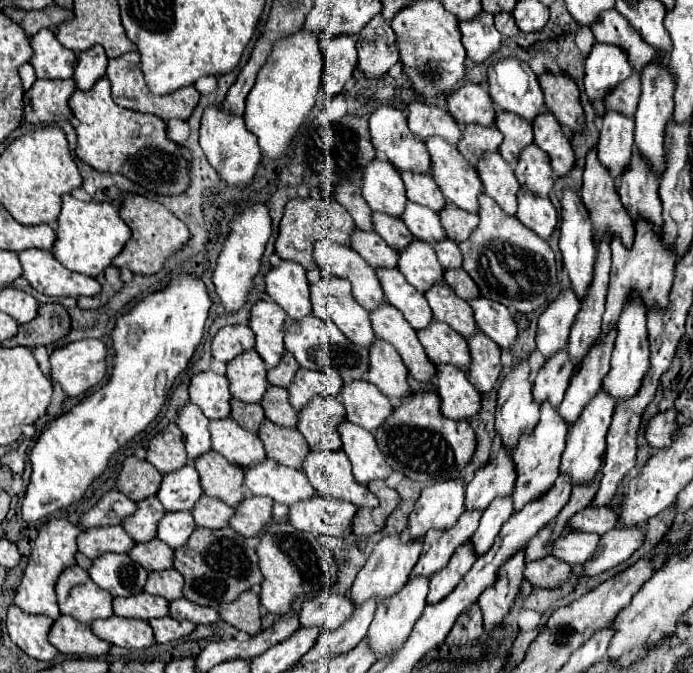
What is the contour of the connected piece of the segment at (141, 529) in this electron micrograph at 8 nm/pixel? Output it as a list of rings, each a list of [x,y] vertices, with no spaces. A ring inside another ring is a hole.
[[[150,495],[138,503],[138,507],[132,515],[122,519],[122,527],[136,543],[144,543],[144,541],[150,541],[156,537],[158,519],[162,519],[164,513],[166,511],[164,511],[162,503],[158,501],[158,497]]]

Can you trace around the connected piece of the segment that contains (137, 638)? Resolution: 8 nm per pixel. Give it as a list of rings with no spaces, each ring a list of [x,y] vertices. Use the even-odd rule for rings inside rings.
[[[112,615],[108,619],[94,619],[90,623],[90,629],[100,639],[126,649],[144,649],[154,643],[154,633],[148,621],[142,619]]]

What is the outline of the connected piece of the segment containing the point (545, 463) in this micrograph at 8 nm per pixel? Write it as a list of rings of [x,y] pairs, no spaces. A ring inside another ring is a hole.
[[[544,401],[540,405],[540,421],[536,423],[536,427],[530,433],[524,433],[518,439],[518,445],[512,451],[512,457],[518,467],[518,479],[516,479],[514,493],[512,493],[514,511],[518,511],[526,503],[530,503],[530,499],[538,499],[538,495],[542,495],[546,489],[550,489],[550,485],[558,477],[560,457],[562,457],[562,451],[566,445],[566,431],[568,431],[568,423],[560,417],[558,409],[552,407],[548,401]]]

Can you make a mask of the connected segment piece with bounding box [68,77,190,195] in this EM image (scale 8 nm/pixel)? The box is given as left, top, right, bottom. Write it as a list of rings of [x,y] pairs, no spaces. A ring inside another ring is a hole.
[[[100,77],[90,91],[76,89],[68,103],[78,123],[74,127],[78,159],[98,171],[122,173],[154,195],[178,195],[190,185],[188,161],[180,153],[180,145],[168,139],[166,123],[156,115],[118,107],[110,97],[110,81],[106,77]]]

